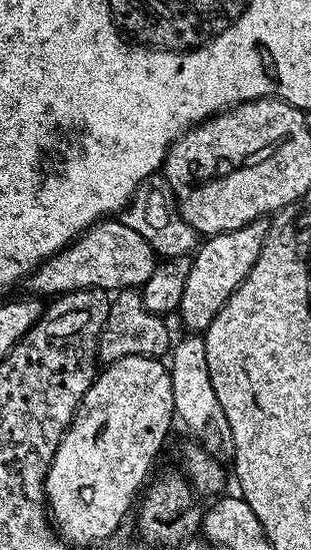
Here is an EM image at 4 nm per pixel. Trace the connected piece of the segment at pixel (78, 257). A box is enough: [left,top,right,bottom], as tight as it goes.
[28,218,156,297]

